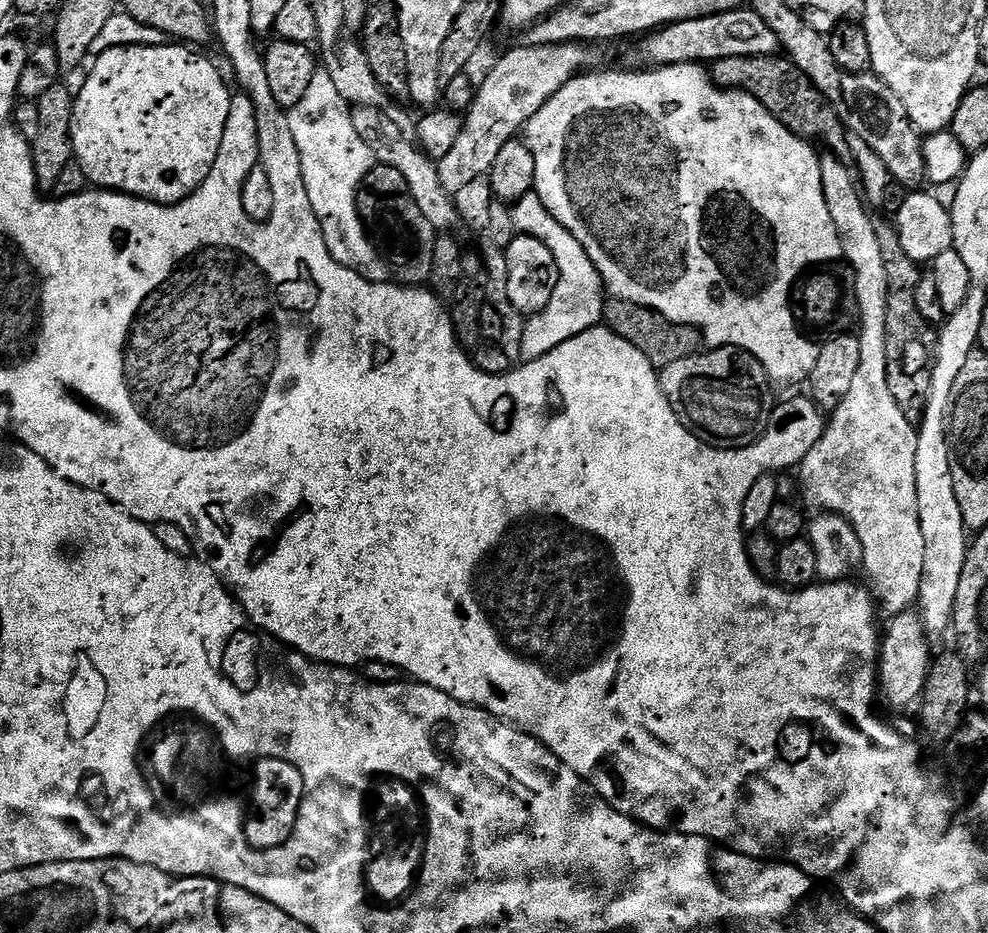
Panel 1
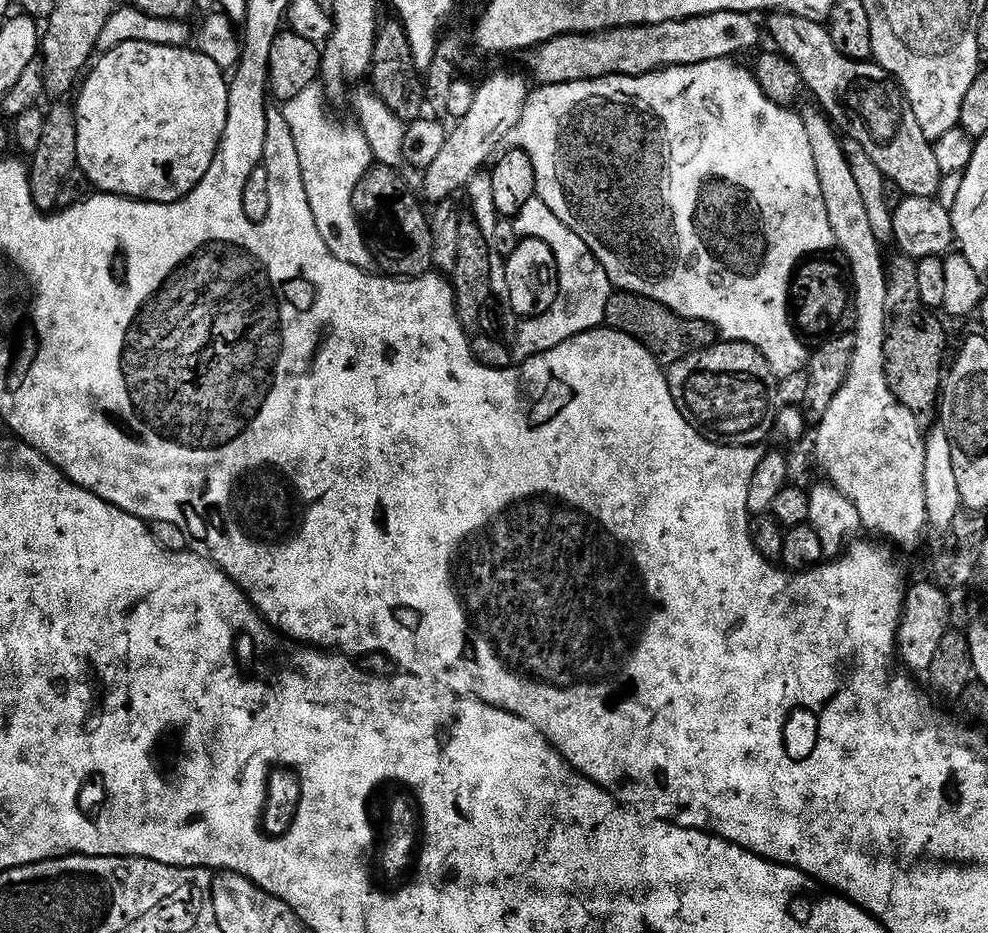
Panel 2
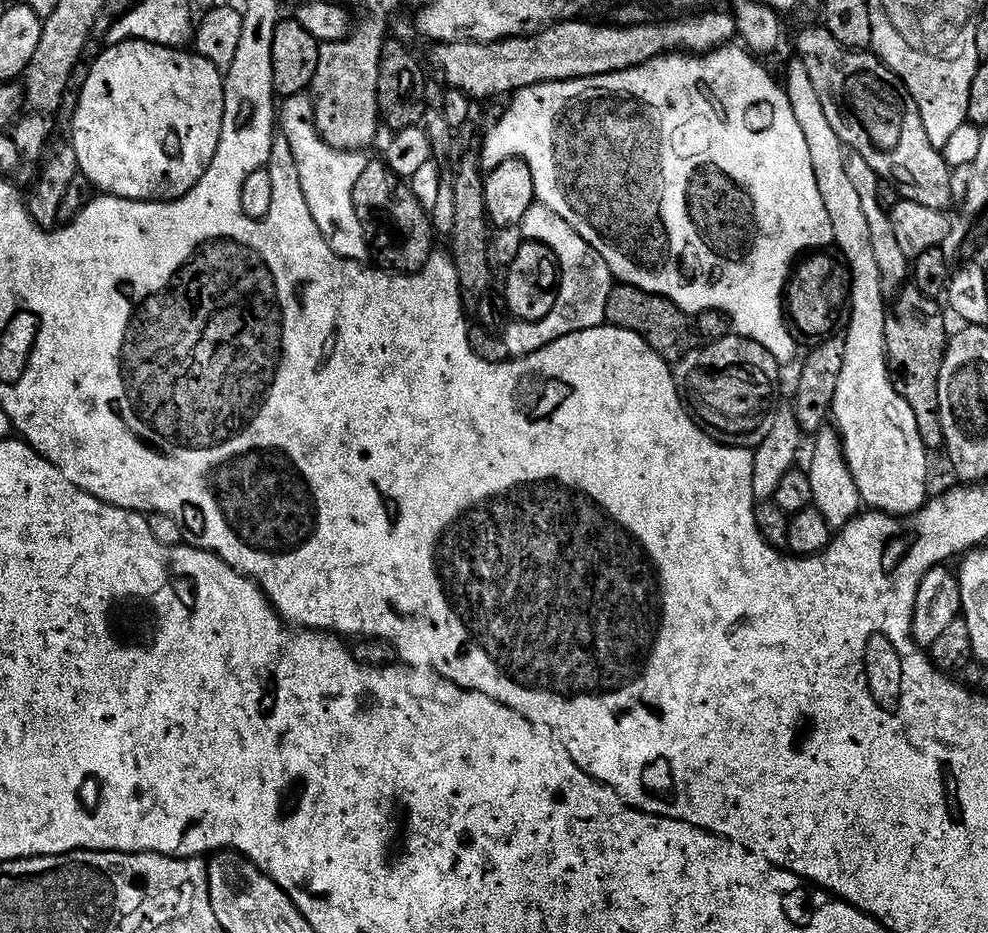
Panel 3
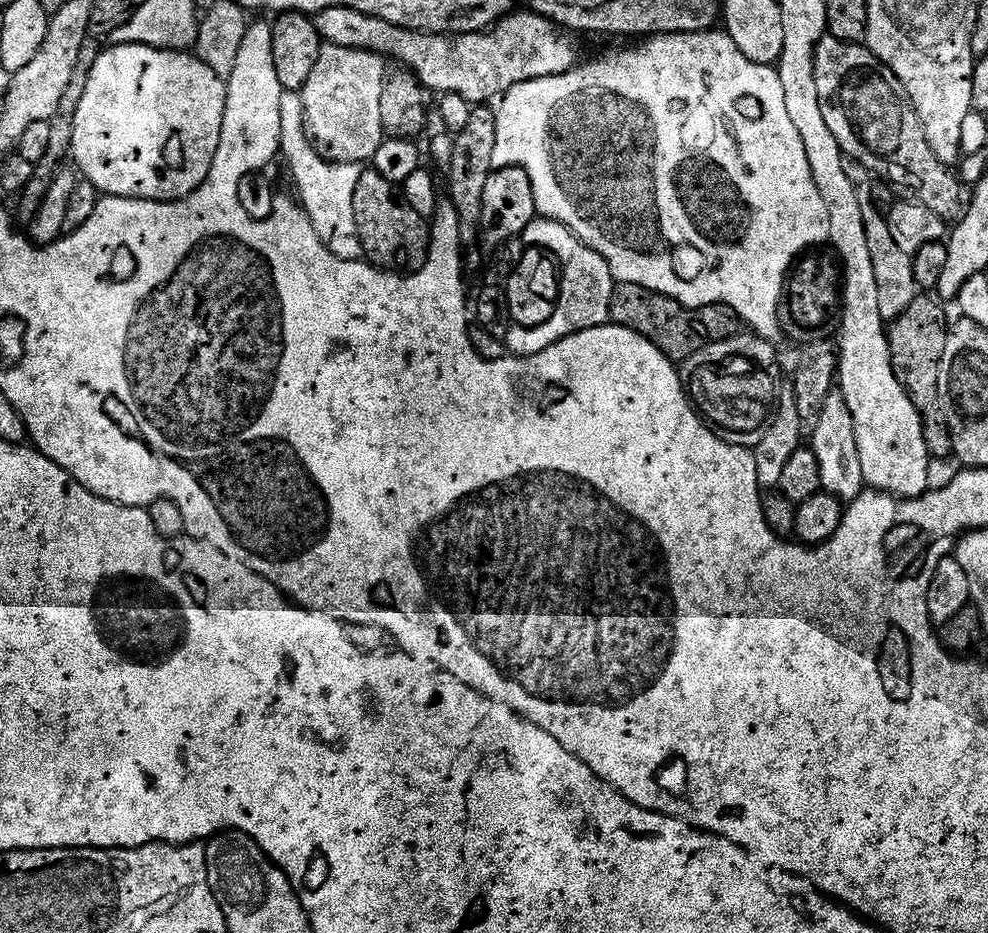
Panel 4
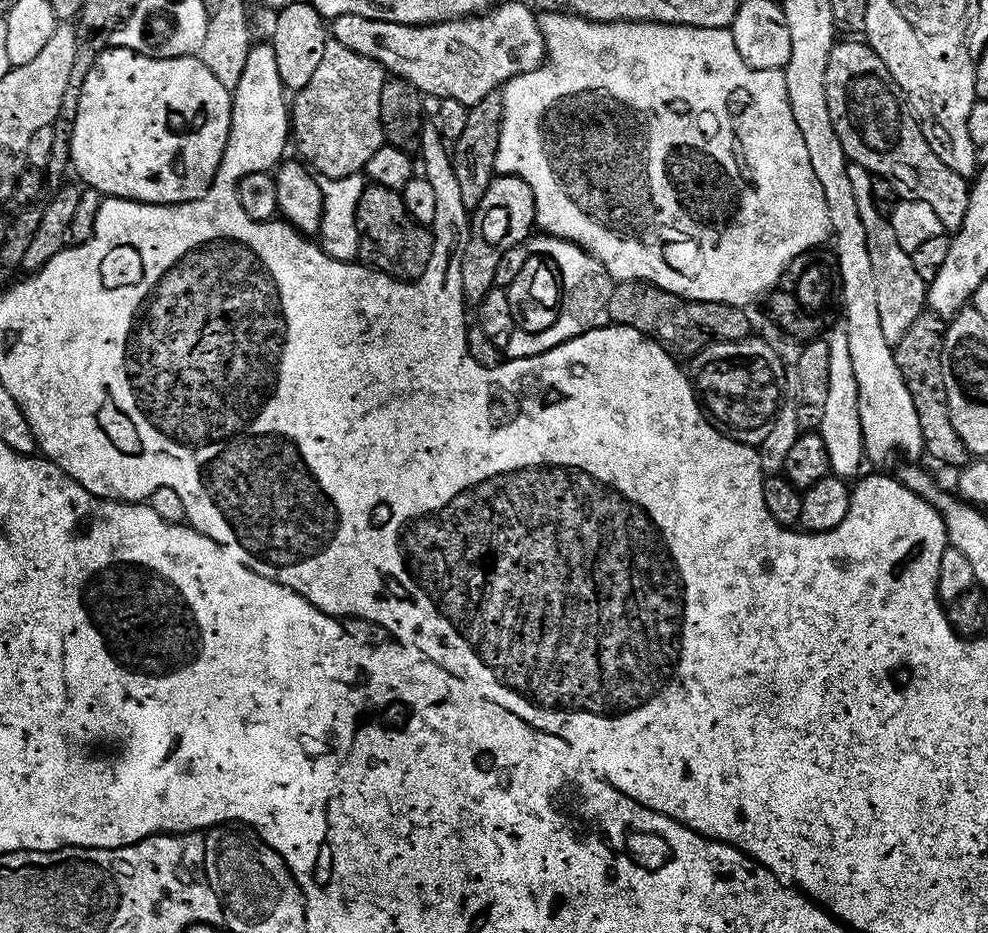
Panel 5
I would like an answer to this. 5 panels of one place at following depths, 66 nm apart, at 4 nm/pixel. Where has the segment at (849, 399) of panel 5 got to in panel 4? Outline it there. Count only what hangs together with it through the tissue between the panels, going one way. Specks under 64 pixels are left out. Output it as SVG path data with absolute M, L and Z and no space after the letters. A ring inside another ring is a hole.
M834 390L826 400L818 427L812 430L810 446L818 458L822 475L821 489L836 499L849 504L865 491L865 475L862 474L862 460L858 453L857 431L850 408L846 406L844 394Z

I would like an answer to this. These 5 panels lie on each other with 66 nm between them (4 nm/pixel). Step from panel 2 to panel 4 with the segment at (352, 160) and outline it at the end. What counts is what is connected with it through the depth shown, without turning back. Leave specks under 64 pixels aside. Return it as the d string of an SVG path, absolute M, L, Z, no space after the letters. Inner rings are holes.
M285 92L282 98L282 138L280 139L280 156L288 163L292 171L292 180L300 191L298 200L303 205L308 220L312 224L313 232L318 234L321 245L330 249L338 258L343 260L359 260L364 256L364 247L358 234L358 226L354 218L354 190L358 186L362 168L359 164L331 164L326 158L314 150L308 132L304 129L304 103L300 92Z

